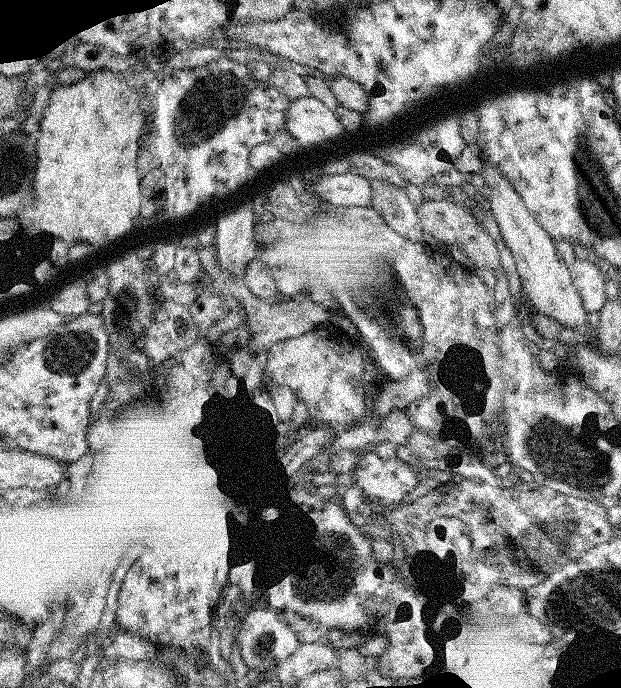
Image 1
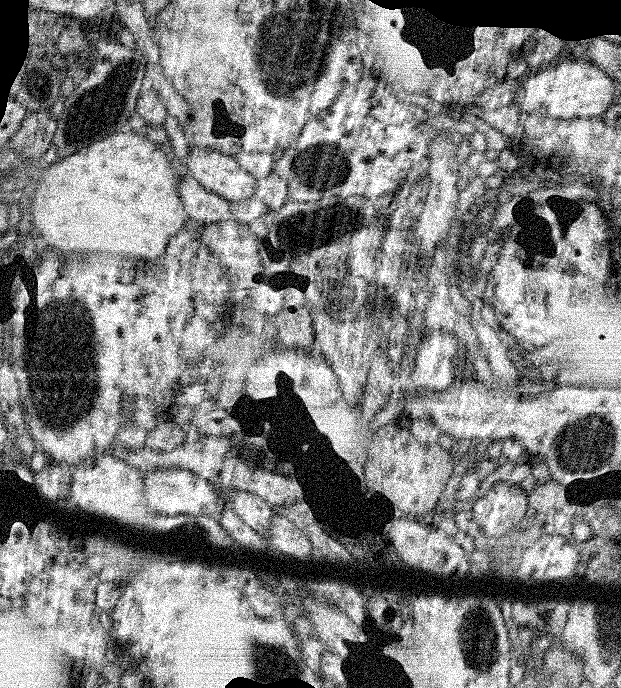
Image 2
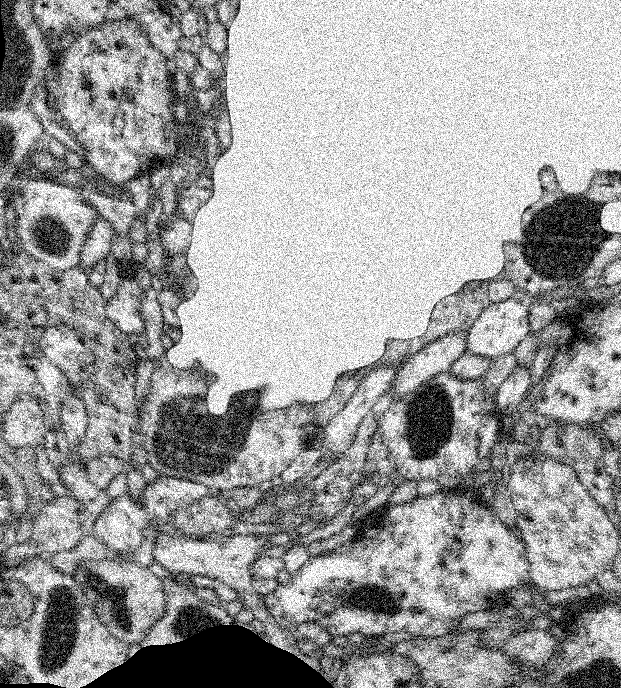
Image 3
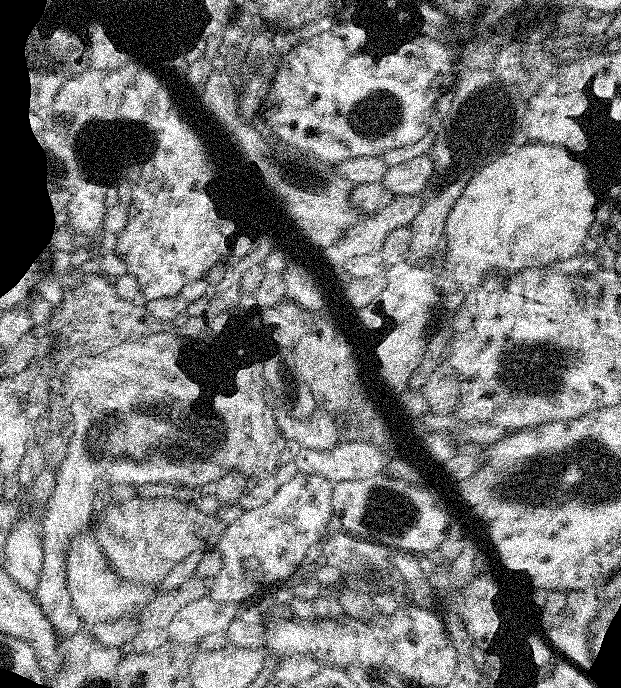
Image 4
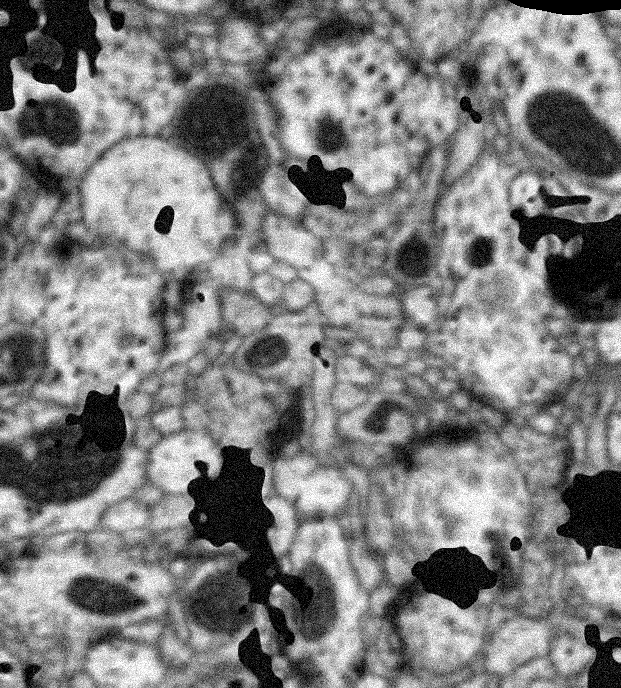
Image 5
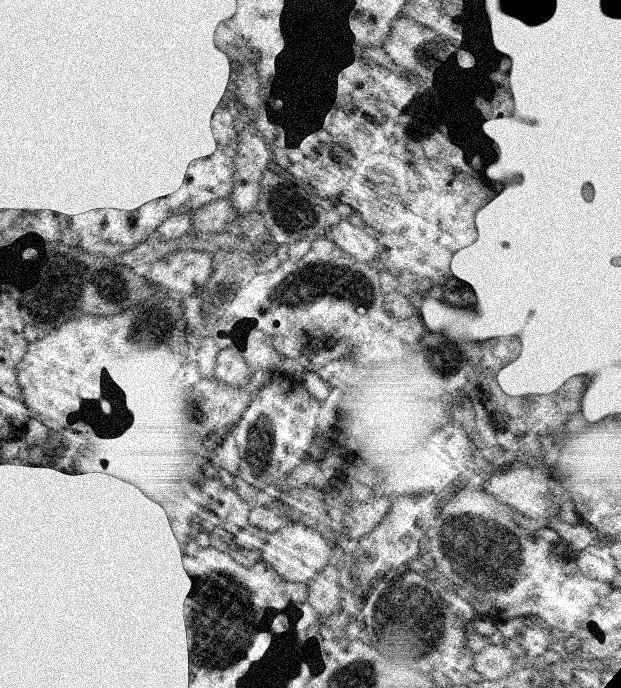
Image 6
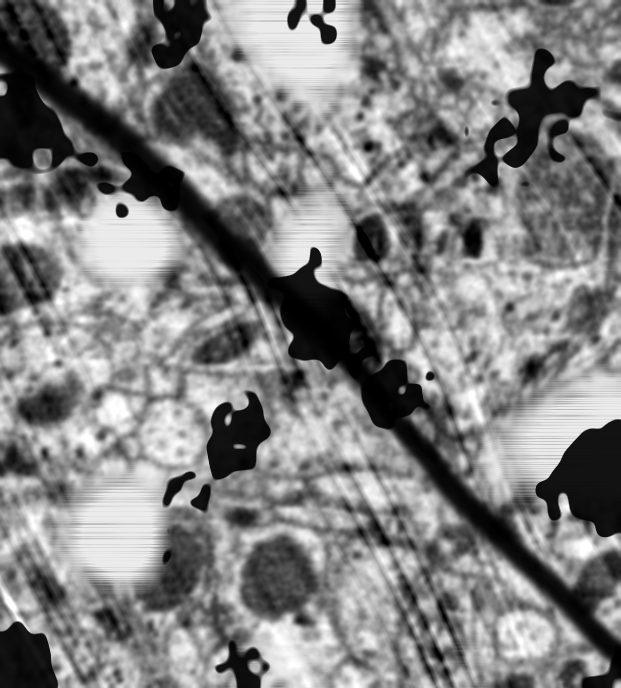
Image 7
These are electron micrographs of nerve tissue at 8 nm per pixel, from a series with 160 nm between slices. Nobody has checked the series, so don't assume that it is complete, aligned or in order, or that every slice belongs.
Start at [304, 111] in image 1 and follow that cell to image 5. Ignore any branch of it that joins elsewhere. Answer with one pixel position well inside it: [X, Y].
[186, 460]

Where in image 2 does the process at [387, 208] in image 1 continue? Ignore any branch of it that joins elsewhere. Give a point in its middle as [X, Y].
[287, 538]

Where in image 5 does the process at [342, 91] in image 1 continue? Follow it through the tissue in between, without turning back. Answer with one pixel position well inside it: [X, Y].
[126, 516]

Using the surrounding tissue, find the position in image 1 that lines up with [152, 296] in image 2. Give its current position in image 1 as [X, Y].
[175, 208]

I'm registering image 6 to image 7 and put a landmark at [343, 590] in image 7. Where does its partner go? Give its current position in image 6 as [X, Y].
[529, 522]

